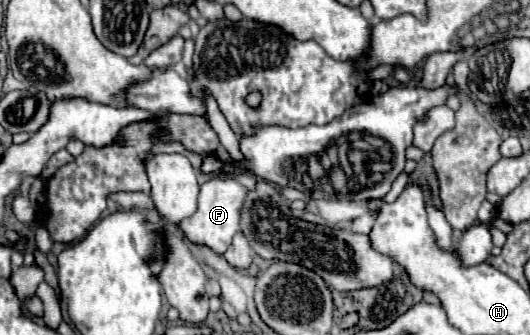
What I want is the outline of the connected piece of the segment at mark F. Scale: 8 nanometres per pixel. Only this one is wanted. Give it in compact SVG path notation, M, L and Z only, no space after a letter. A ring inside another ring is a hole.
M212 177L206 183L202 183L200 195L198 195L198 209L192 217L188 217L180 223L180 231L186 235L186 239L190 243L204 245L204 247L212 249L214 253L222 255L228 249L228 245L232 243L232 237L240 231L240 209L242 209L244 199L246 199L244 185L240 185L238 181L232 181L232 179L222 181L218 177Z

